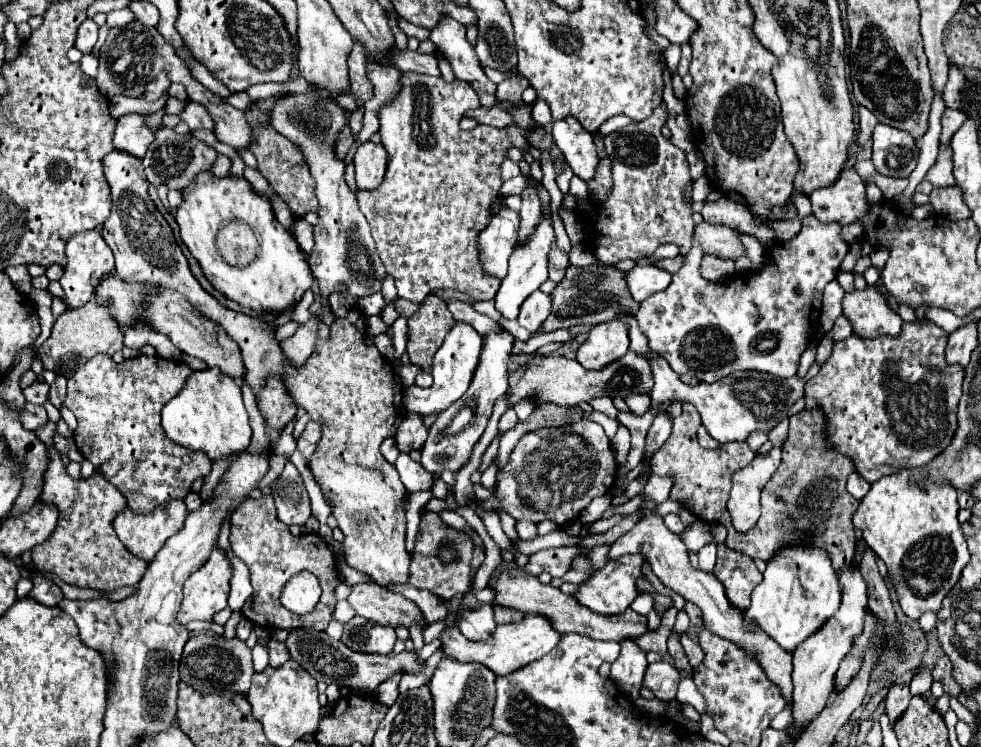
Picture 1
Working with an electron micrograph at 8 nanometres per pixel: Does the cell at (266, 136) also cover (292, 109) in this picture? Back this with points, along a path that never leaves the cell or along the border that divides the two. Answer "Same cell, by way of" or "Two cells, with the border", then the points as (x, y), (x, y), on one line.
Two cells, with the border (280, 95), (280, 98), (276, 99), (271, 108), (270, 123), (273, 125), (273, 128), (276, 128), (277, 132), (280, 132), (297, 145)

